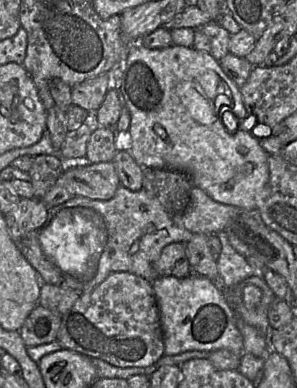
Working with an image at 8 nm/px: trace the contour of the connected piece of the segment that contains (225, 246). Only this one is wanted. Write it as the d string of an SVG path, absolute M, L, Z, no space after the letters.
M224 231L215 233L221 242L221 253L217 259L217 268L221 288L233 290L246 278L258 274L246 258L230 244Z

